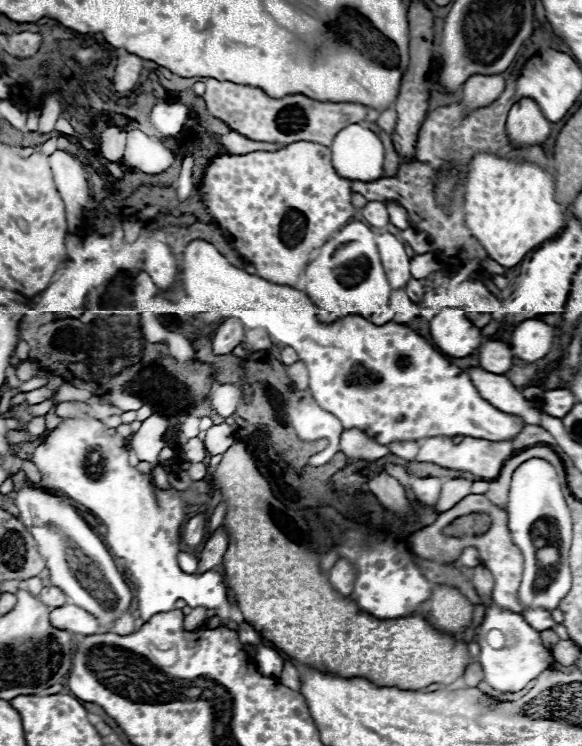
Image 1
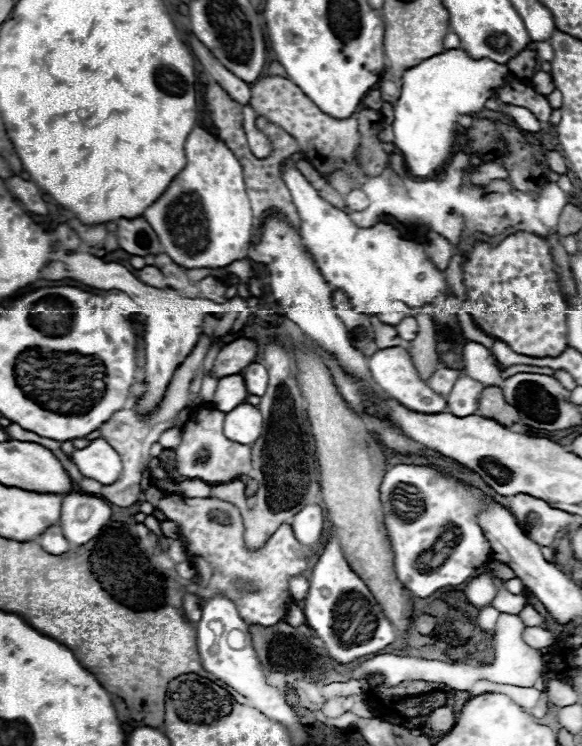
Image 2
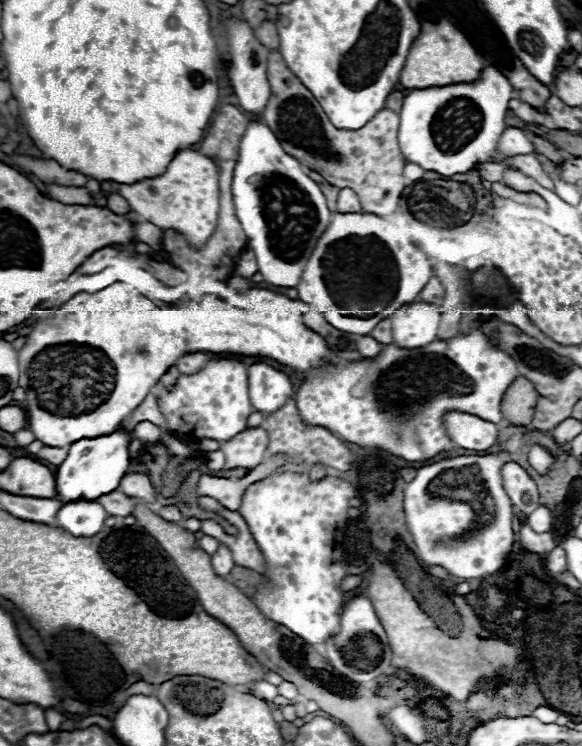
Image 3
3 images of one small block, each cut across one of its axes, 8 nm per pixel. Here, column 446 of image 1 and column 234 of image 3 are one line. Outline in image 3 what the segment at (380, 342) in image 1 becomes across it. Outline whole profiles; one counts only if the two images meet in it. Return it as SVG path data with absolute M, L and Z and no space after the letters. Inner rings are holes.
M208 360L206 368L196 374L180 374L178 384L172 392L154 386L152 394L158 400L160 412L168 420L168 426L164 430L182 440L212 438L226 442L238 432L246 430L246 420L254 412L248 396L246 364L238 360Z

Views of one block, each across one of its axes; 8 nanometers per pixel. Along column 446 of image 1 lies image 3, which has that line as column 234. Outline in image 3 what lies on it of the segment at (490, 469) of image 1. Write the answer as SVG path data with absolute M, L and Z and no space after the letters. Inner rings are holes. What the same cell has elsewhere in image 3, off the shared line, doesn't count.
M246 428L242 434L236 434L230 442L222 444L226 456L226 468L256 468L264 460L268 446L268 434L264 428Z

